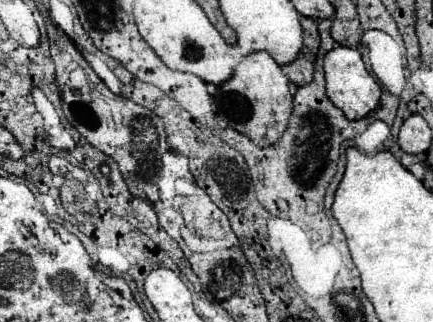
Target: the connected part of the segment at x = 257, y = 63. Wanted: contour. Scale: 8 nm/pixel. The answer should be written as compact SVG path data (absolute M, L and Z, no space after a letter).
M252 52L236 66L230 80L218 86L216 102L218 114L228 120L228 126L246 134L256 146L270 146L282 138L292 116L292 92L290 80L282 74L282 68L268 52Z

